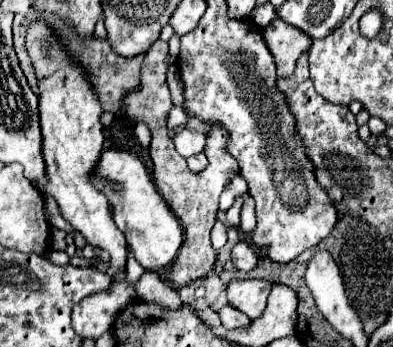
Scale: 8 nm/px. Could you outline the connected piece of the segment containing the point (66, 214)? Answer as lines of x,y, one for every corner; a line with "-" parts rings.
34,21
30,25
26,45
28,53
32,53
32,61
36,61
40,79
40,125
44,133
44,159
48,165
48,185
44,193
56,199
62,217
84,235
90,247
98,247
108,253
110,267
106,273
116,279
118,273
126,271
128,243
112,221
108,199
90,181
96,163
100,161
104,143
100,101
96,101
92,85
84,81
84,71
78,65
72,65
72,59
60,47
46,23

